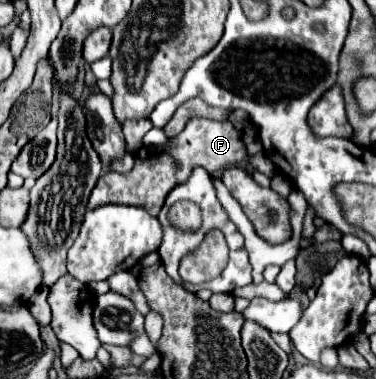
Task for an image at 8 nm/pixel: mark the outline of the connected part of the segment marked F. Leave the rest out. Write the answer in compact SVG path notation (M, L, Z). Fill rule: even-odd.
M192 118L186 124L186 128L174 138L168 138L164 146L142 146L134 154L134 160L136 164L130 172L126 174L106 172L98 178L98 184L94 186L88 200L88 210L94 210L106 204L124 204L124 206L144 208L146 212L150 212L150 216L156 216L164 204L166 192L170 192L174 184L180 184L182 180L186 180L186 176L190 174L190 168L198 164L214 174L220 168L238 164L240 160L249 160L256 171L269 177L275 174L275 166L265 152L259 152L254 156L246 152L246 146L242 142L242 132L236 130L230 120L216 122L208 118Z

